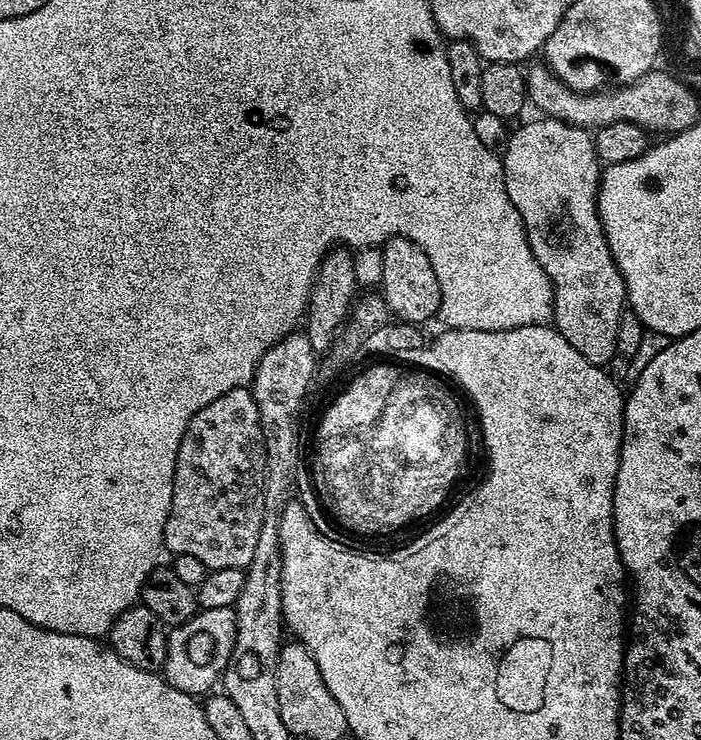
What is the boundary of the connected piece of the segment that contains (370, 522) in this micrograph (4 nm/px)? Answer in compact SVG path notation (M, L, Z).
M372 364L362 369L329 402L316 424L312 486L322 508L324 504L325 510L352 532L388 532L418 519L423 512L434 511L460 476L464 464L464 420L460 408L439 375L411 367Z

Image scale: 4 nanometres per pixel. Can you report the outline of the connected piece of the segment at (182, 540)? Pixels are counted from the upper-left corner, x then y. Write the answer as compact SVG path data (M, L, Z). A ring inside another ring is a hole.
M247 387L226 390L226 394L222 394L222 398L214 398L210 406L202 406L202 410L188 420L182 434L172 479L170 514L164 527L165 549L172 556L191 554L209 570L226 567L247 569L254 558L264 521L265 475L266 446L258 406Z

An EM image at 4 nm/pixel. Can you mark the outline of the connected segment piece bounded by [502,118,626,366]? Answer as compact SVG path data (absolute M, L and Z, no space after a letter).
M551 118L536 119L540 120L524 122L520 129L514 130L507 137L509 139L508 145L505 146L504 152L502 151L506 194L510 194L510 202L514 202L514 210L518 210L518 214L522 218L524 233L530 242L530 250L534 254L538 266L542 266L542 270L546 270L546 274L552 280L552 320L556 331L562 334L562 338L566 338L566 342L570 342L570 346L574 346L574 350L578 350L578 354L582 354L582 358L586 358L586 362L608 366L611 360L615 361L617 359L618 322L620 321L621 312L625 311L626 308L626 297L624 295L624 279L610 254L610 246L606 242L602 222L596 213L596 195L600 189L600 174L602 171L602 165L596 153L596 141L593 133L587 128L579 128L573 124Z

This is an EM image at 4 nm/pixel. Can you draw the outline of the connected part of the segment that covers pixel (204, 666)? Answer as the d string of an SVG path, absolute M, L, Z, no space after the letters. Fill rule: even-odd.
M233 607L197 611L186 622L168 632L166 662L162 669L164 681L182 694L204 698L221 683L236 637L236 611Z

